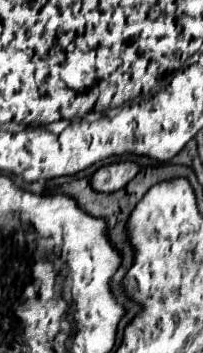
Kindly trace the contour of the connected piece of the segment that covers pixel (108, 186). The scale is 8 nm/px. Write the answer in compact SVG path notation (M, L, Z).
M117 162L105 164L91 176L91 186L97 192L117 192L135 178L139 166L135 162Z

